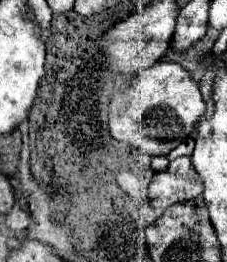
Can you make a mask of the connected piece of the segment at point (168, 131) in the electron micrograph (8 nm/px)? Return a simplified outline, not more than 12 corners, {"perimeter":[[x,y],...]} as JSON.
{"perimeter":[[156,62],[110,102],[110,134],[168,154],[206,112],[198,82]]}

